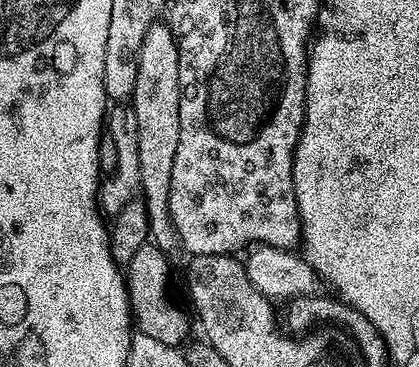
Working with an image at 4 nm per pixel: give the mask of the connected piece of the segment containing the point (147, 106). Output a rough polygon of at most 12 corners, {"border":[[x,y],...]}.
{"border":[[143,36],[130,104],[149,238],[180,247],[169,211],[180,138],[176,37]]}

